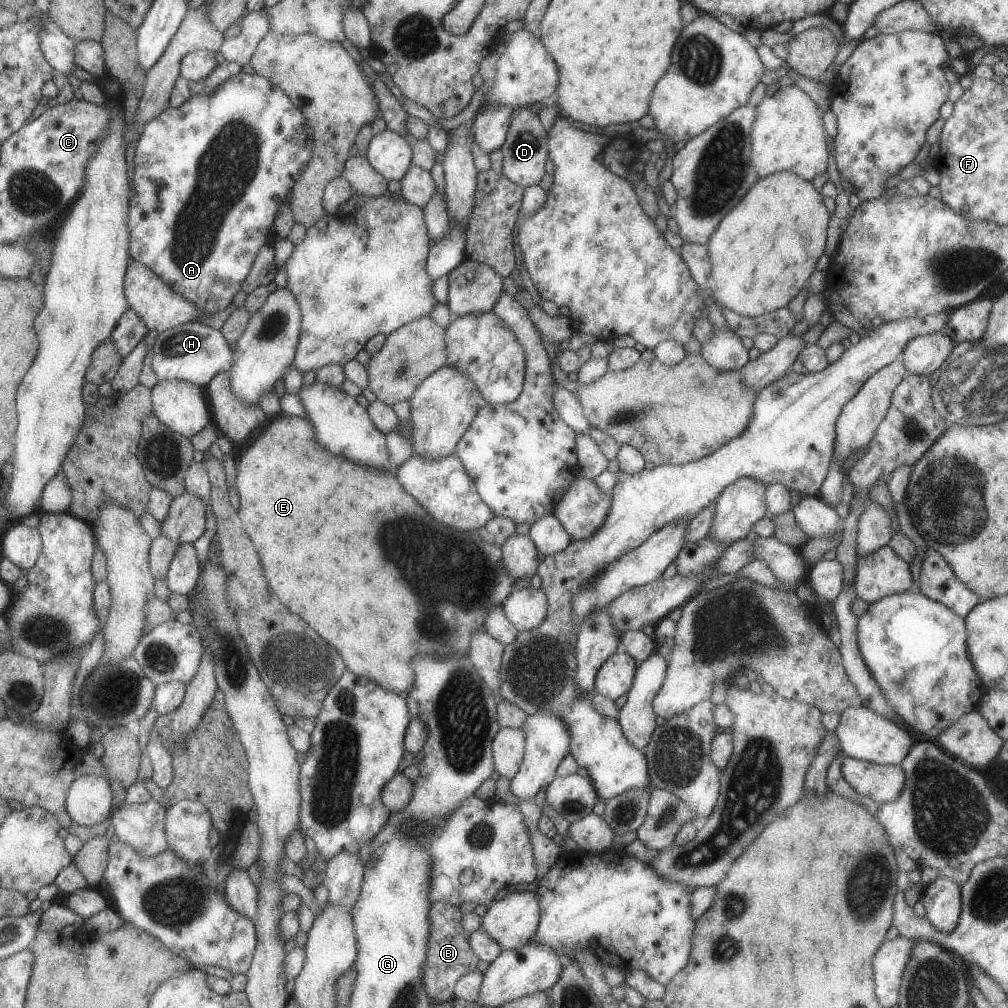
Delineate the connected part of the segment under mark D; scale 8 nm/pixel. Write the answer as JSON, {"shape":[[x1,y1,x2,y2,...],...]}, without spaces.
{"shape":[[527,107,514,108,510,116,509,128,500,146,502,156,501,174,522,189,531,185,538,185,543,178,543,165,548,158,547,132,543,130,536,113]]}

